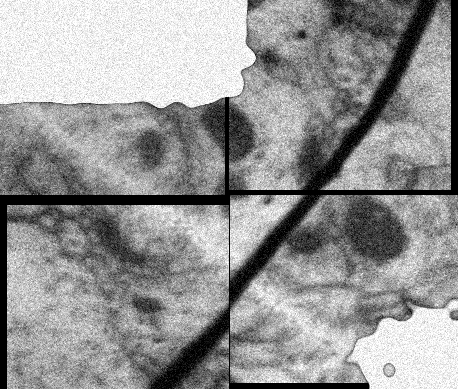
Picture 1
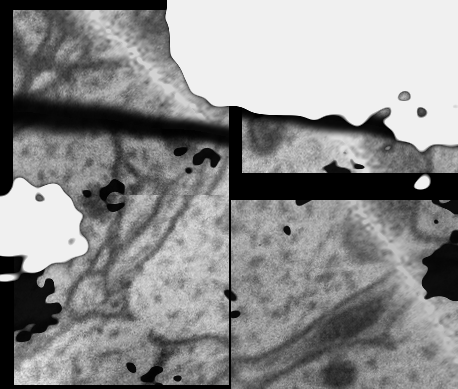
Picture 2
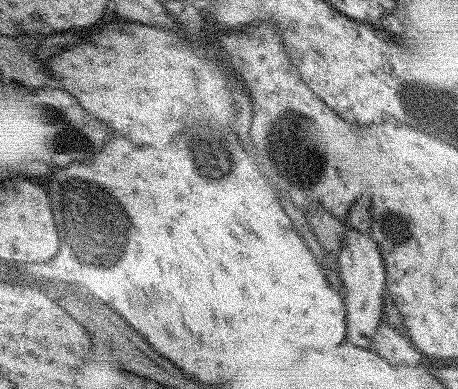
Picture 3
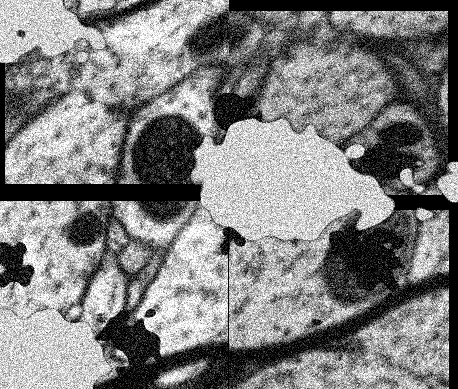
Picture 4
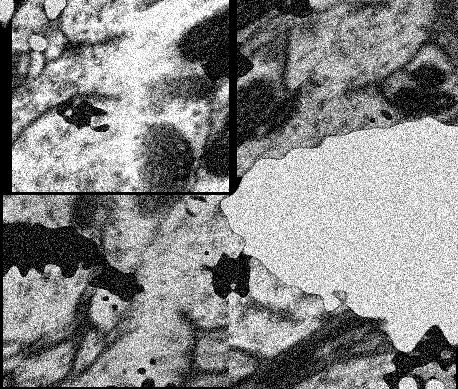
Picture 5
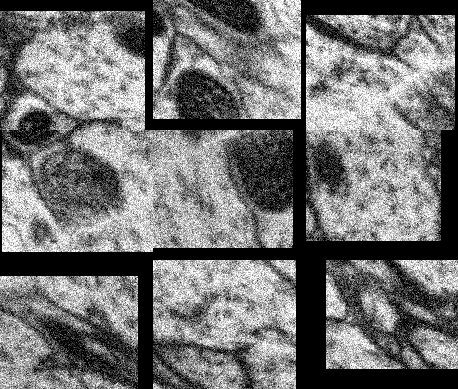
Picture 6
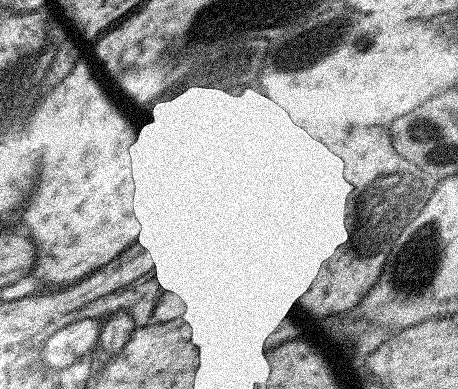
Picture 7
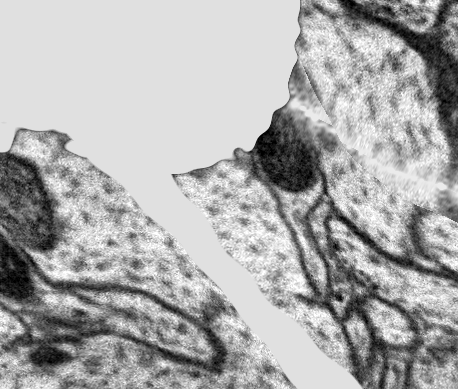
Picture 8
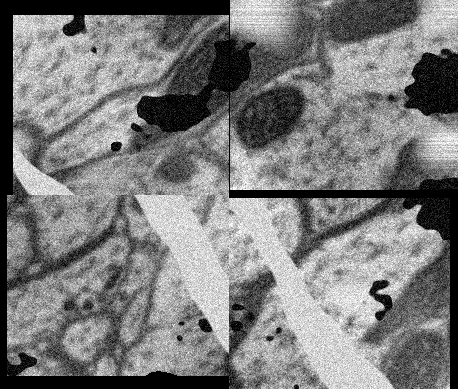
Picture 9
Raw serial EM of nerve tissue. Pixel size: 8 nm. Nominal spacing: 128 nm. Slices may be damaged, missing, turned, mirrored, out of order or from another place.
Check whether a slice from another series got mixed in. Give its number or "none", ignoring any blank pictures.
1

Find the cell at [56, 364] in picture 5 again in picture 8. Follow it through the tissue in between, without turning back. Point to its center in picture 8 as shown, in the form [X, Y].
[390, 325]

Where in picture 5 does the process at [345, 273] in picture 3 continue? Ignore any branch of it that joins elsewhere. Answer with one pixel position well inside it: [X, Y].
[107, 305]

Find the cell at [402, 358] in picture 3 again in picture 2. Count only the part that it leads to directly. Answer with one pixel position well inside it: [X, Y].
[89, 295]

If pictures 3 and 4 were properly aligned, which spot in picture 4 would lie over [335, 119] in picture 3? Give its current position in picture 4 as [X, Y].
[125, 120]

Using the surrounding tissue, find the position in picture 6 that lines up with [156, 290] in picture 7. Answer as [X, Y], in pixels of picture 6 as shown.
[342, 290]

